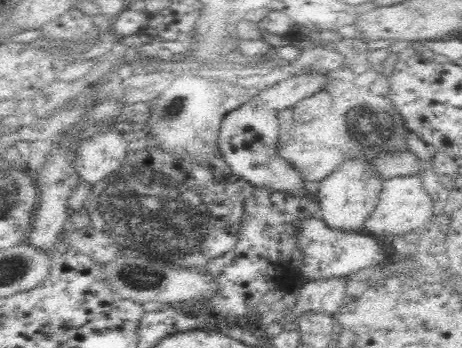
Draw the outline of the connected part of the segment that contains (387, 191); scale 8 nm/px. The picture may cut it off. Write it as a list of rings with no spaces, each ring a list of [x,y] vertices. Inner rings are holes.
[[[418,175],[386,179],[379,192],[377,208],[368,216],[362,230],[377,239],[387,241],[395,236],[415,237],[435,217],[432,197],[423,187]]]

